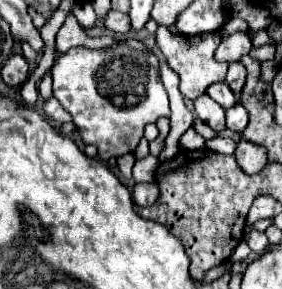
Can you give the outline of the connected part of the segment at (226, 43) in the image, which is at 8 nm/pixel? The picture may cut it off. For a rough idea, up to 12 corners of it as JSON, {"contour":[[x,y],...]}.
{"contour":[[232,33],[218,45],[216,59],[234,63],[252,43],[246,33]]}

